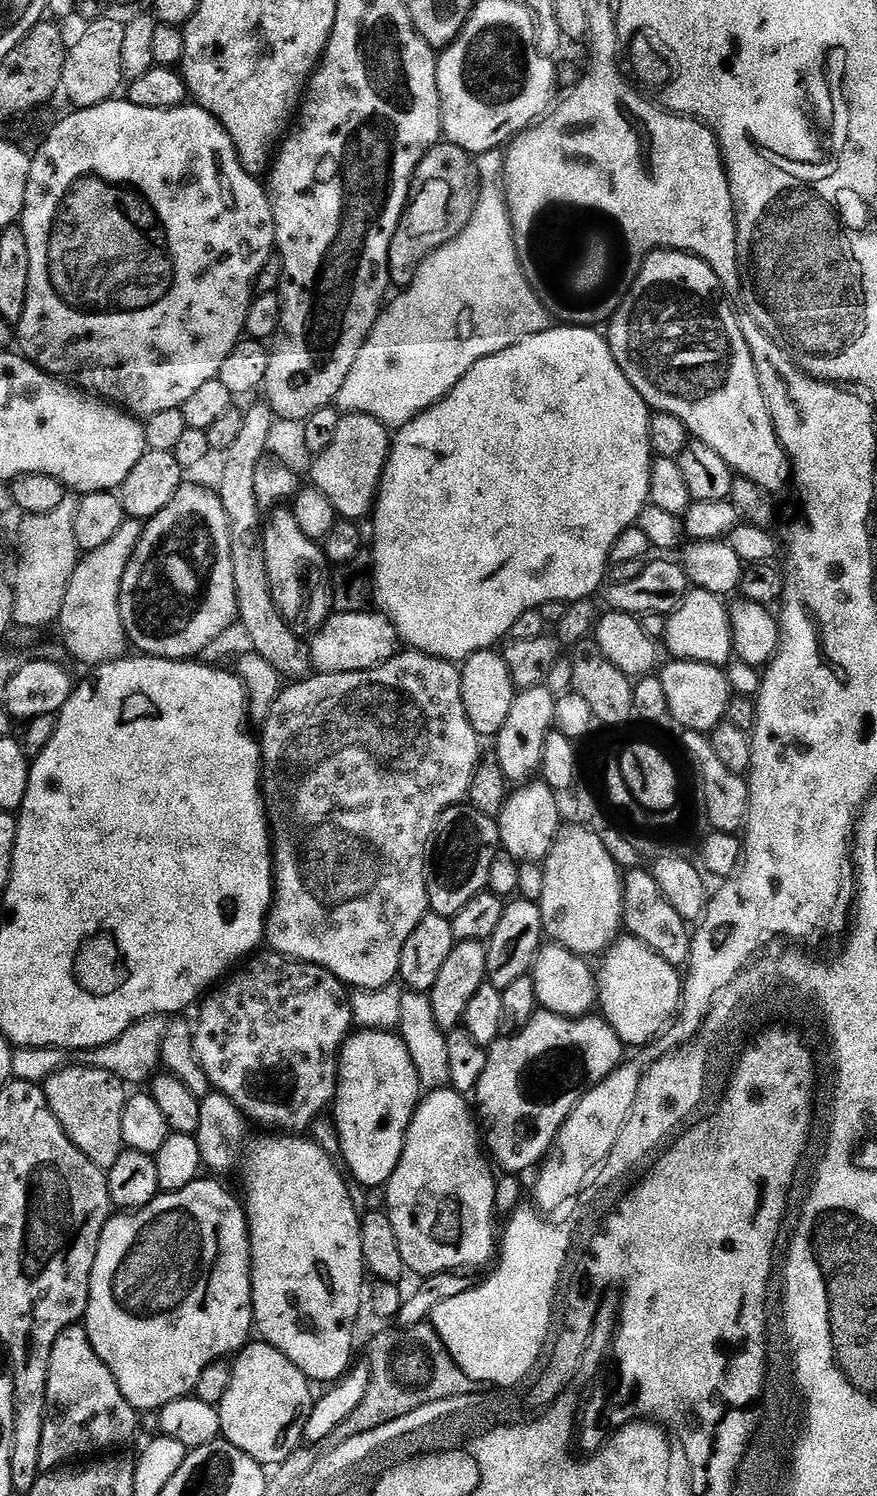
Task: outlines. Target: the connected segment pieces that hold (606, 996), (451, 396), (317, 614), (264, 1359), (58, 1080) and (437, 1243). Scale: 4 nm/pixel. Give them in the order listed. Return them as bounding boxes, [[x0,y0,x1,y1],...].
[[594,934,678,1048],[370,326,654,662],[262,507,330,629],[218,1342,314,1465],[43,1067,129,1170],[386,1086,498,1278]]

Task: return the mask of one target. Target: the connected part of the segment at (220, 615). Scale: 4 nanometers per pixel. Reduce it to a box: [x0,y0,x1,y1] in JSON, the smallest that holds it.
[120,483,239,661]

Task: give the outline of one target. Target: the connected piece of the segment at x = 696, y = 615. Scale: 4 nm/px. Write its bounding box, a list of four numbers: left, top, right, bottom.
[664,588,733,666]

